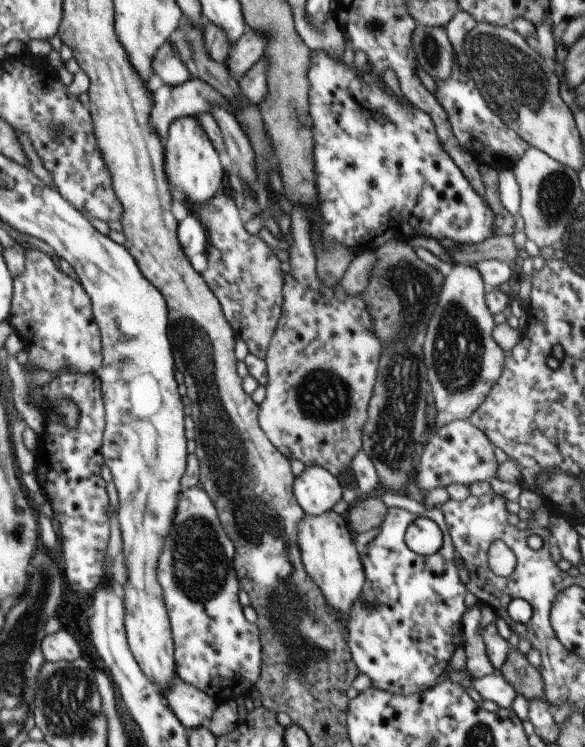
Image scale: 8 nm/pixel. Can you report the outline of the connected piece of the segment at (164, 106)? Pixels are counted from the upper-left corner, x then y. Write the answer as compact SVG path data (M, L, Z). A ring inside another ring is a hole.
M192 75L186 82L176 86L170 86L164 82L155 84L152 90L153 110L150 116L150 125L159 135L160 140L166 140L169 124L177 118L186 115L201 115L202 113L210 113L216 106L228 111L231 115L236 115L239 108L233 105L220 91L210 86L206 81Z

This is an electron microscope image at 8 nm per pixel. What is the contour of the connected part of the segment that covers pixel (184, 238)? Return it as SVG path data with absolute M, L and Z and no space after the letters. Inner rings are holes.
M188 214L180 224L178 231L181 247L190 260L194 260L194 268L206 266L209 236L205 226L192 214Z

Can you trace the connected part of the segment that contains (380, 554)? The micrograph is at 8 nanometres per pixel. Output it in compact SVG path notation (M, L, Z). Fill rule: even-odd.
M440 506L426 509L417 516L424 516L438 524L443 532L442 548L436 554L428 556L412 552L405 543L405 532L408 525L414 522L416 515L406 509L388 508L381 524L382 532L366 546L358 547L366 580L359 604L350 609L350 622L346 632L352 660L359 672L366 674L374 687L406 696L432 688L438 677L446 672L452 655L458 647L463 646L462 619L468 609L465 603L467 586L458 577L458 569L454 565L455 546ZM368 602L374 602L376 607L370 608L366 605Z

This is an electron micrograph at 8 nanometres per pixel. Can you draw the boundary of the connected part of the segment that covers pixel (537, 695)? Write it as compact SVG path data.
M511 647L509 650L500 672L516 689L517 694L522 694L528 701L540 699L548 702L545 682L539 668L528 663L526 655L520 653L516 647Z

